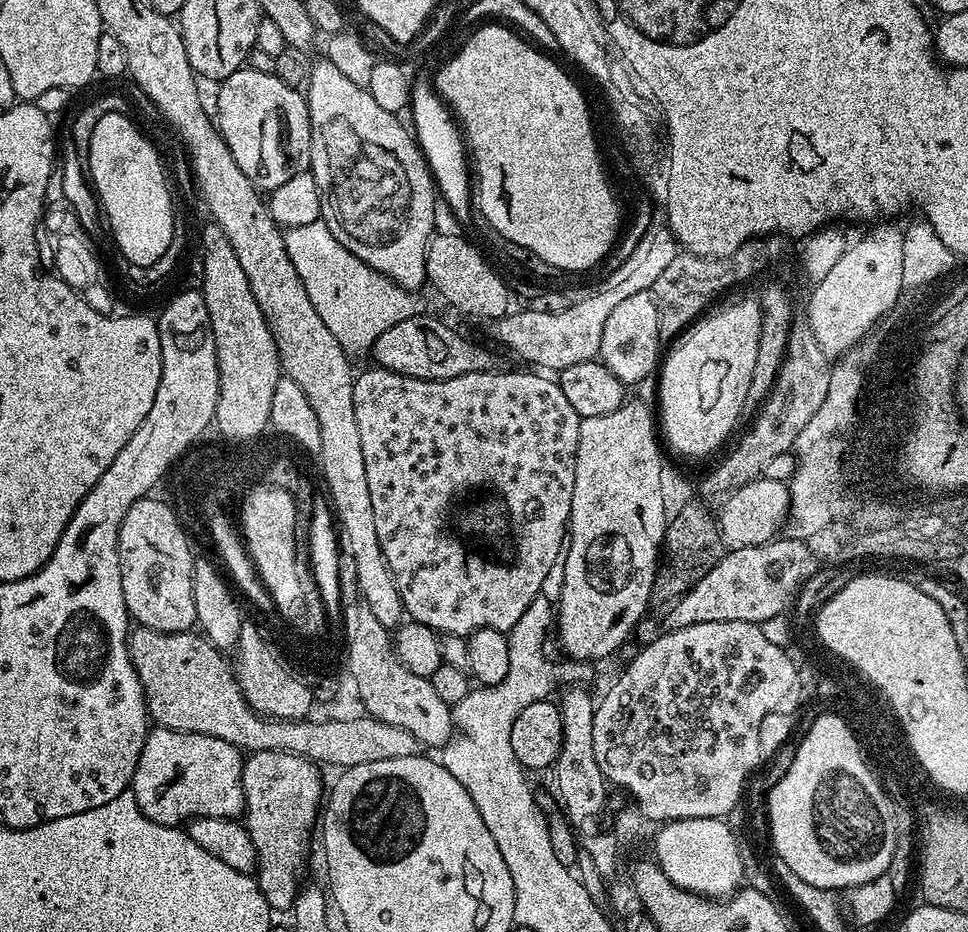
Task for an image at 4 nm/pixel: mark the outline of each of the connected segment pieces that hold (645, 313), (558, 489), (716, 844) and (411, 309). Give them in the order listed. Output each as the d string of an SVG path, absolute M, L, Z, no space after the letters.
M651 291L630 294L630 298L625 298L606 322L602 332L599 359L625 386L632 386L639 380L646 379L651 372L653 375L657 371L658 361L662 356L660 343L662 343L660 315L656 309L656 301L652 299Z
M371 366L364 373L357 375L353 379L354 386L354 415L358 422L358 434L362 441L362 458L366 462L366 482L370 485L370 506L374 506L374 530L378 530L378 542L382 546L382 554L386 558L389 570L392 571L394 582L398 586L400 600L404 604L405 613L415 623L431 628L433 632L443 635L458 635L465 638L472 633L489 628L498 630L505 634L512 631L522 614L526 614L526 608L534 598L545 591L544 583L548 580L548 575L552 572L552 567L557 567L562 556L562 549L566 544L566 537L572 519L572 499L574 498L574 470L576 469L576 455L578 454L578 430L580 429L581 416L566 402L566 394L562 394L559 383L555 379L547 380L547 375L536 370L524 370L528 372L479 372L478 374L462 374L458 378L446 378L445 380L423 380L414 378L406 374L391 372L379 366Z
M690 818L670 820L654 836L655 859L660 869L678 886L699 896L728 898L741 887L744 880L743 855L736 841L736 832L720 818Z
M323 222L287 229L284 245L294 270L298 270L298 278L306 286L306 294L310 294L310 302L314 302L314 310L318 310L322 322L326 322L330 334L338 338L345 352L367 353L390 326L398 326L398 322L417 315L416 300L412 297L415 295L409 289L399 288L390 278L366 266L362 258L354 258Z

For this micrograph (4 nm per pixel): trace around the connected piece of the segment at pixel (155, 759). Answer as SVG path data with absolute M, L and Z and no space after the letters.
M156 726L149 731L146 742L142 746L142 754L138 758L138 766L134 770L134 778L130 785L130 791L134 794L134 798L138 802L142 814L146 814L146 818L150 818L159 824L180 826L199 816L205 816L206 818L236 818L239 817L244 810L244 791L242 790L243 769L244 760L242 759L241 749L236 748L230 742L222 742L222 738L214 738L213 736L198 734L197 732L175 732L169 728Z

